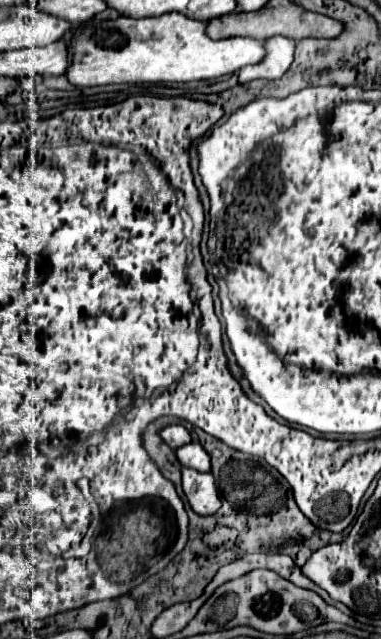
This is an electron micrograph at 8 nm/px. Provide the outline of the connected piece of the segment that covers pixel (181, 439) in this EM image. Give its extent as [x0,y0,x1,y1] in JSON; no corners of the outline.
[159,425,191,449]

